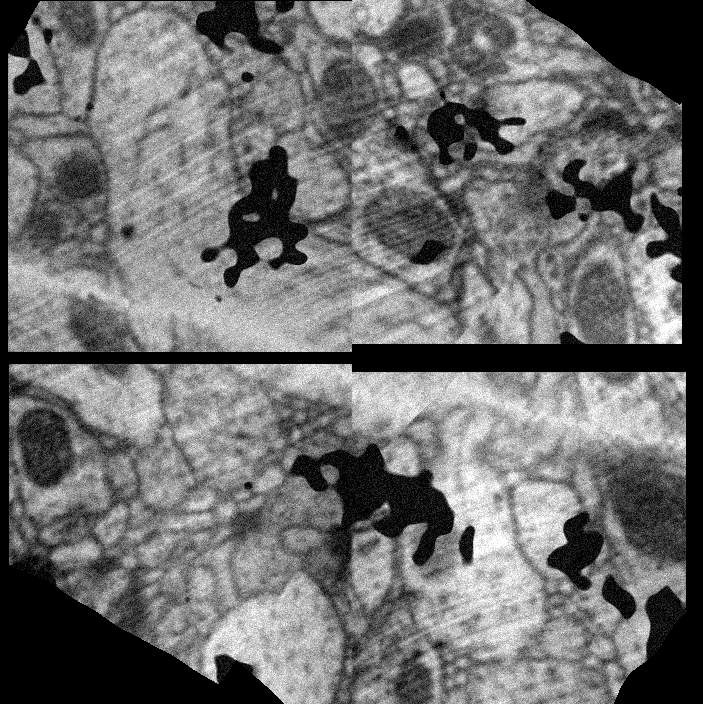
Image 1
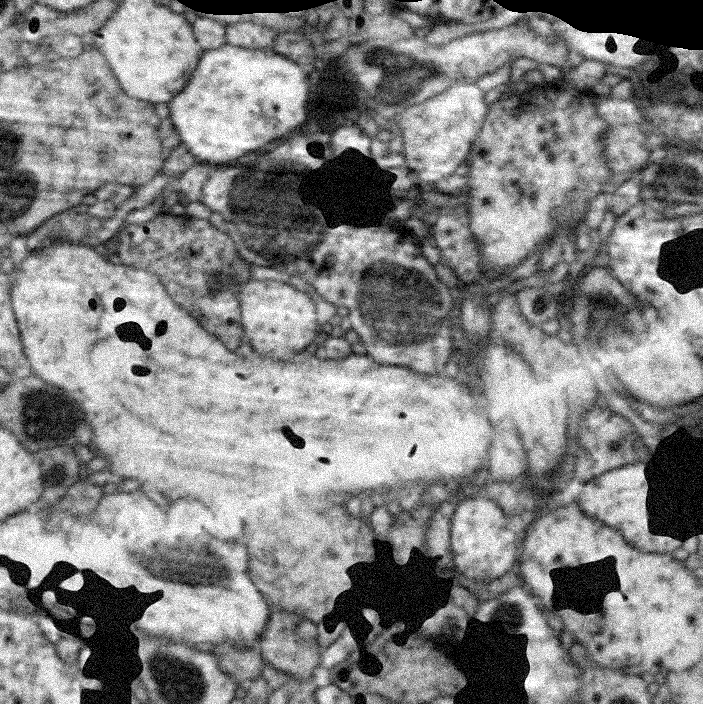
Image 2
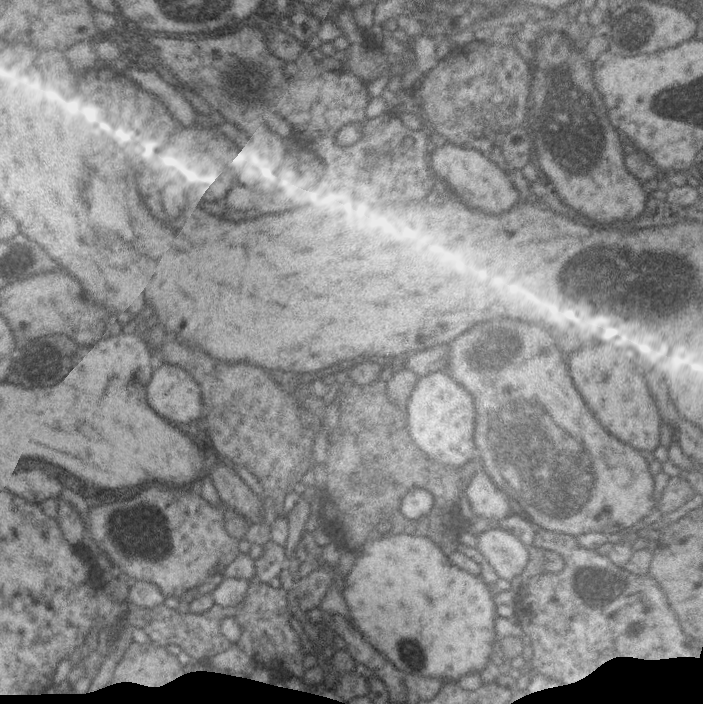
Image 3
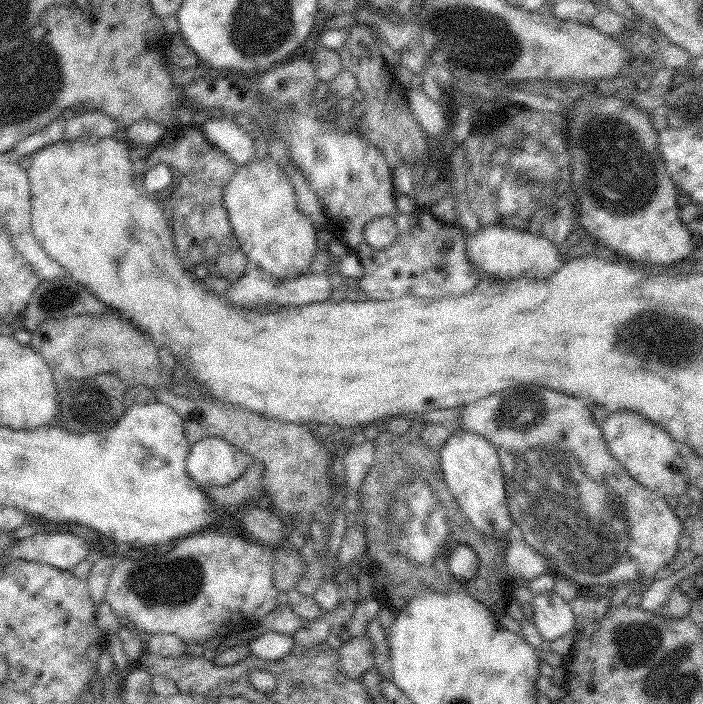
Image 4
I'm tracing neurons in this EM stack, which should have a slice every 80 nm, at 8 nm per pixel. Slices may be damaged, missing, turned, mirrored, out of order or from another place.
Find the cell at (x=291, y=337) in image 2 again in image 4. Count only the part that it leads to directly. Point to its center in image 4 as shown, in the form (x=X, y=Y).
(x=261, y=204)

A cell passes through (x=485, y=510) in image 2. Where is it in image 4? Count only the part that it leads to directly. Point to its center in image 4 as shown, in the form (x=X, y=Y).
(x=473, y=471)

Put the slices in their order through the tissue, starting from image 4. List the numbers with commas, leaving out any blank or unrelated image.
4, 3, 1, 2

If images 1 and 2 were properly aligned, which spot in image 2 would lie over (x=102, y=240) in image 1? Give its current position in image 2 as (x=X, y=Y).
(x=117, y=460)

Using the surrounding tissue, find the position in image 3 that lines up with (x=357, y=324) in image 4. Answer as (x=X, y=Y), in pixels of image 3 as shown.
(x=325, y=233)

